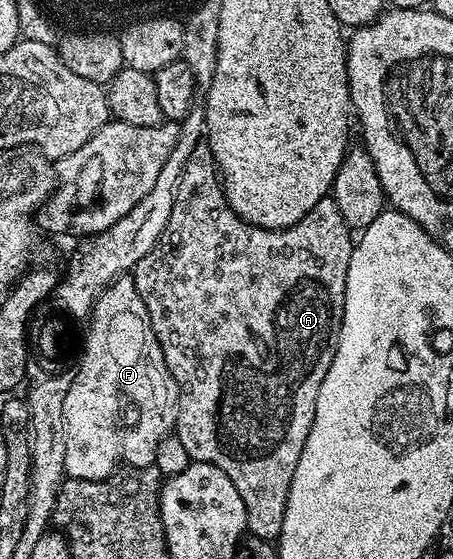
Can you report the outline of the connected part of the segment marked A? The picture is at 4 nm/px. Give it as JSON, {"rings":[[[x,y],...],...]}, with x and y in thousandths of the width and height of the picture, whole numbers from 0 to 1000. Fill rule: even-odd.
{"rings":[[[448,256],[433,263],[433,270],[424,270],[424,277],[415,277],[415,292],[406,299],[406,313],[397,313],[393,338],[384,343],[380,385],[371,385],[371,399],[362,406],[353,428],[344,428],[344,442],[336,442],[336,449],[327,449],[327,456],[318,456],[318,463],[309,463],[309,470],[291,483],[296,512],[309,528],[309,535],[318,535],[318,549],[327,556],[327,571],[336,578],[336,592],[362,628],[362,642],[371,649],[371,664],[389,678],[389,685],[393,687],[389,780],[397,785],[397,792],[406,792],[422,826],[448,825],[468,835],[486,835],[486,843],[494,843],[494,850],[503,850],[503,857],[512,857],[512,871],[521,871],[521,878],[530,878],[530,893],[539,893],[543,945],[550,959],[572,961],[585,968],[611,970],[618,950],[623,948],[627,907],[636,900],[636,871],[645,864],[645,850],[653,843],[653,828],[662,821],[662,807],[680,785],[680,771],[689,771],[689,750],[698,742],[698,707],[706,699],[706,685],[715,685],[715,671],[724,671],[724,657],[733,649],[733,635],[746,626],[746,594],[755,583],[759,521],[764,519],[764,501],[768,499],[768,470],[777,463],[777,449],[786,436],[784,426],[779,422],[773,426],[773,422],[777,422],[777,411],[773,404],[766,403],[759,385],[751,385],[751,370],[742,370],[735,351],[728,349],[722,349],[706,363],[698,363],[698,370],[689,370],[689,377],[680,377],[680,385],[671,385],[671,392],[662,392],[651,403],[638,403],[634,410],[576,410],[563,403],[550,403],[545,395],[532,395],[530,390],[508,376],[508,365],[501,363],[499,352],[490,345],[481,304],[472,301],[472,279],[468,277],[468,270],[464,268],[461,258]]]}

